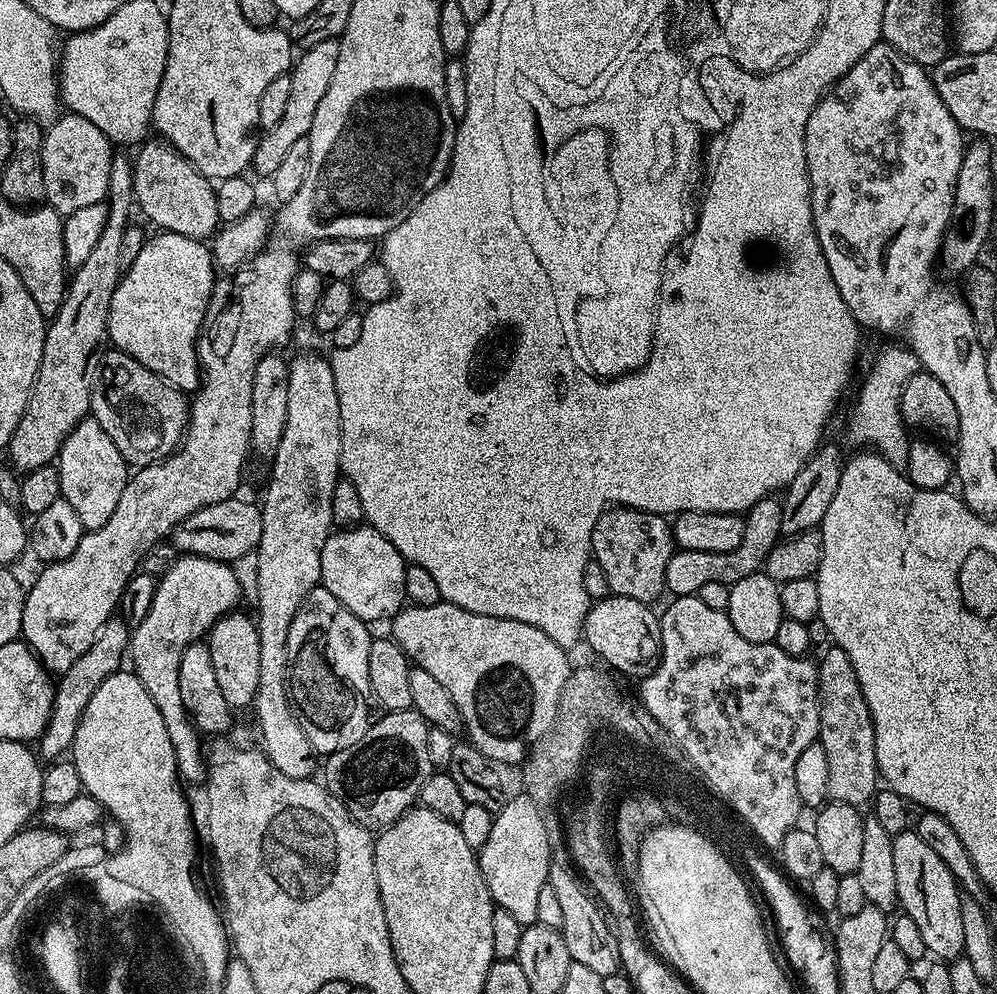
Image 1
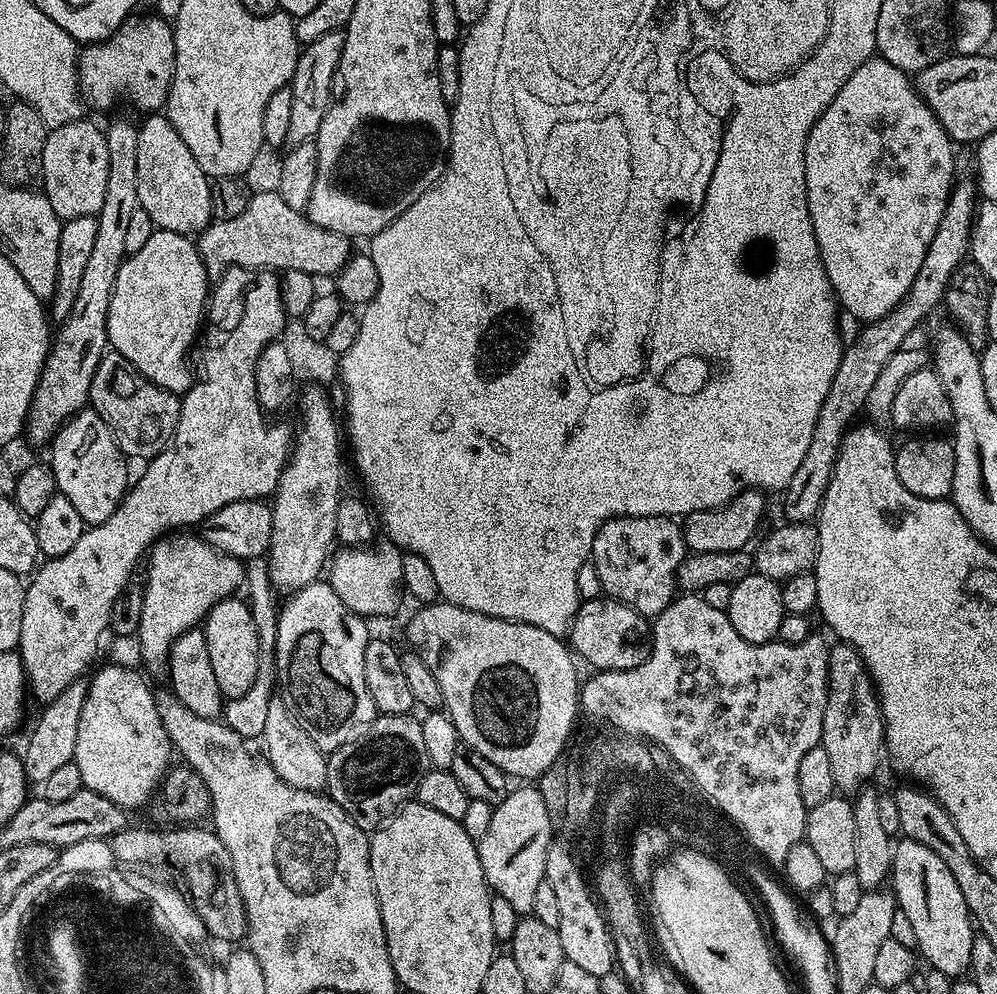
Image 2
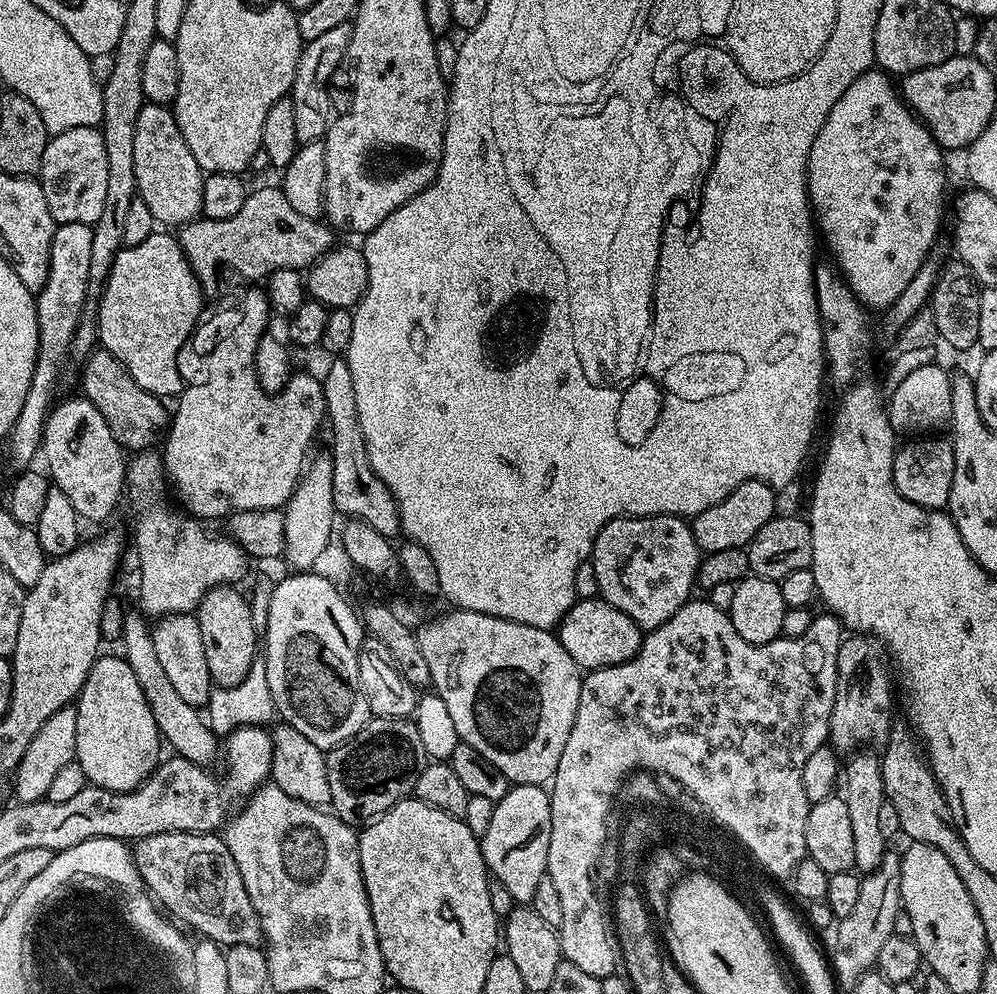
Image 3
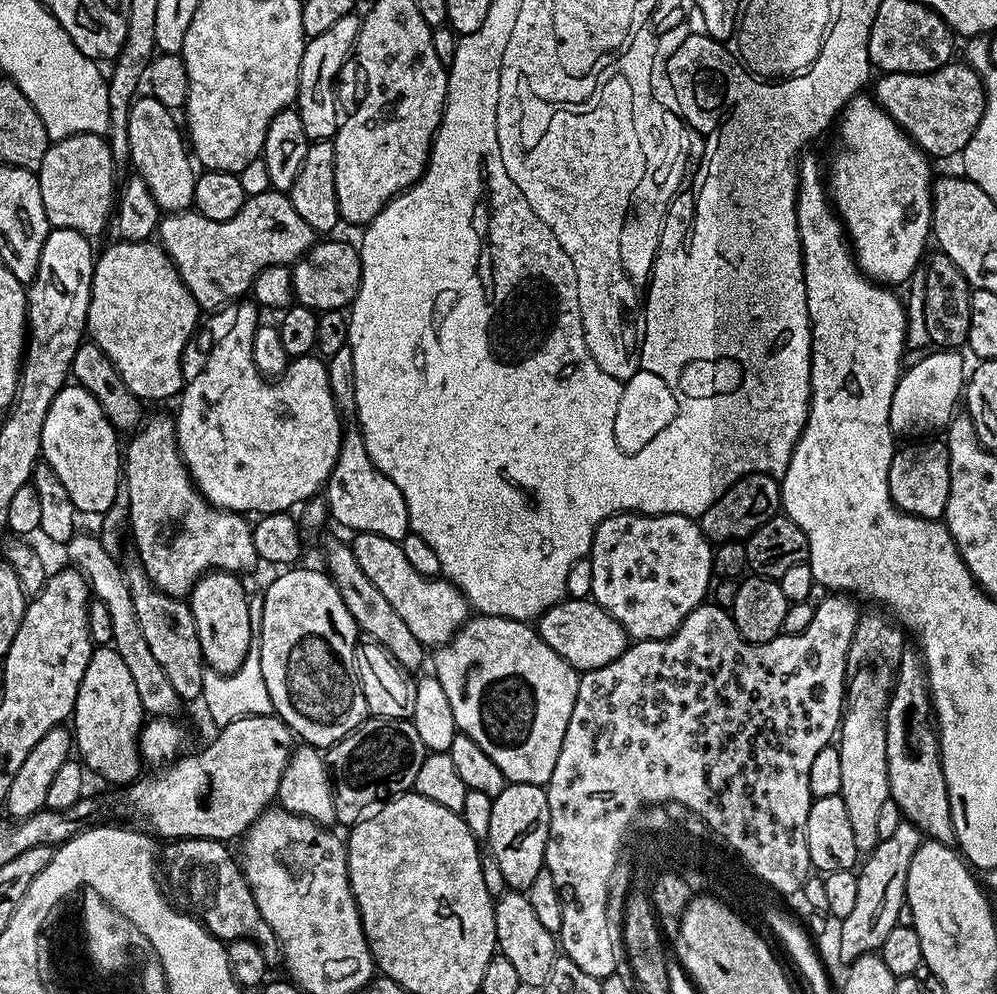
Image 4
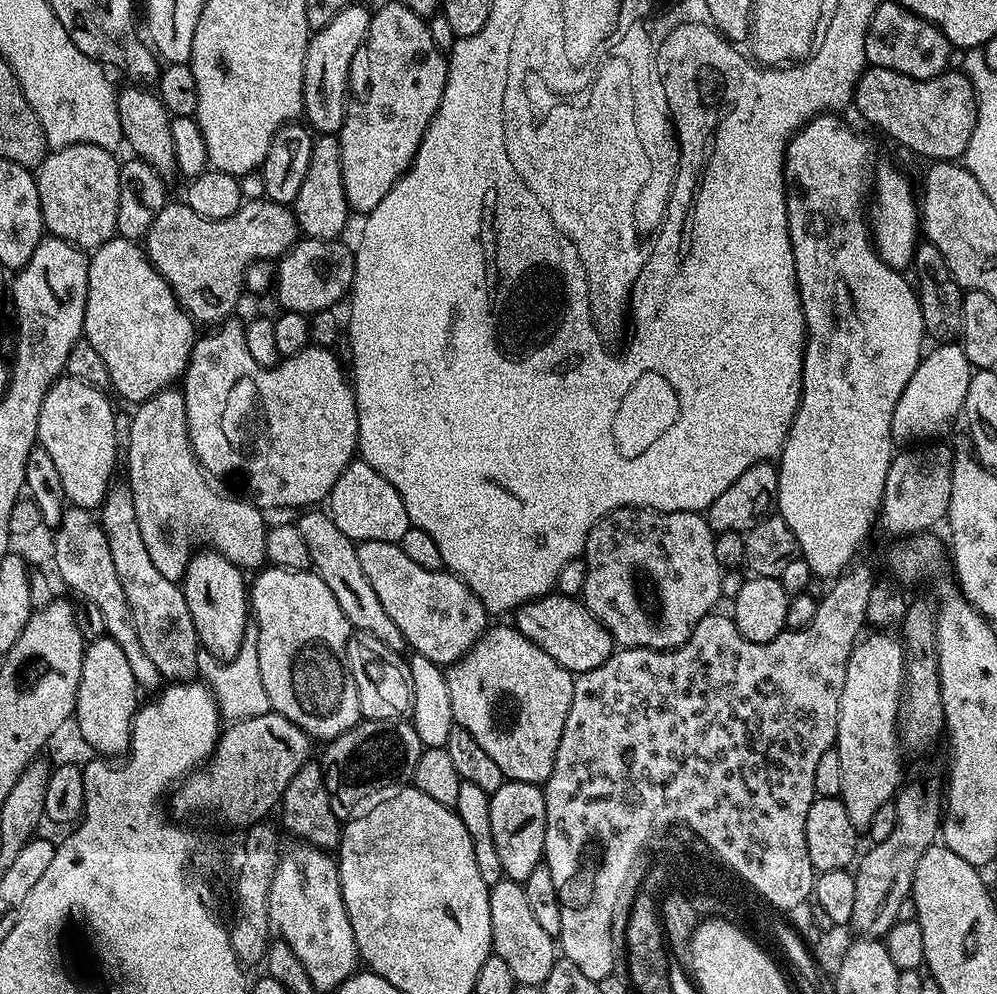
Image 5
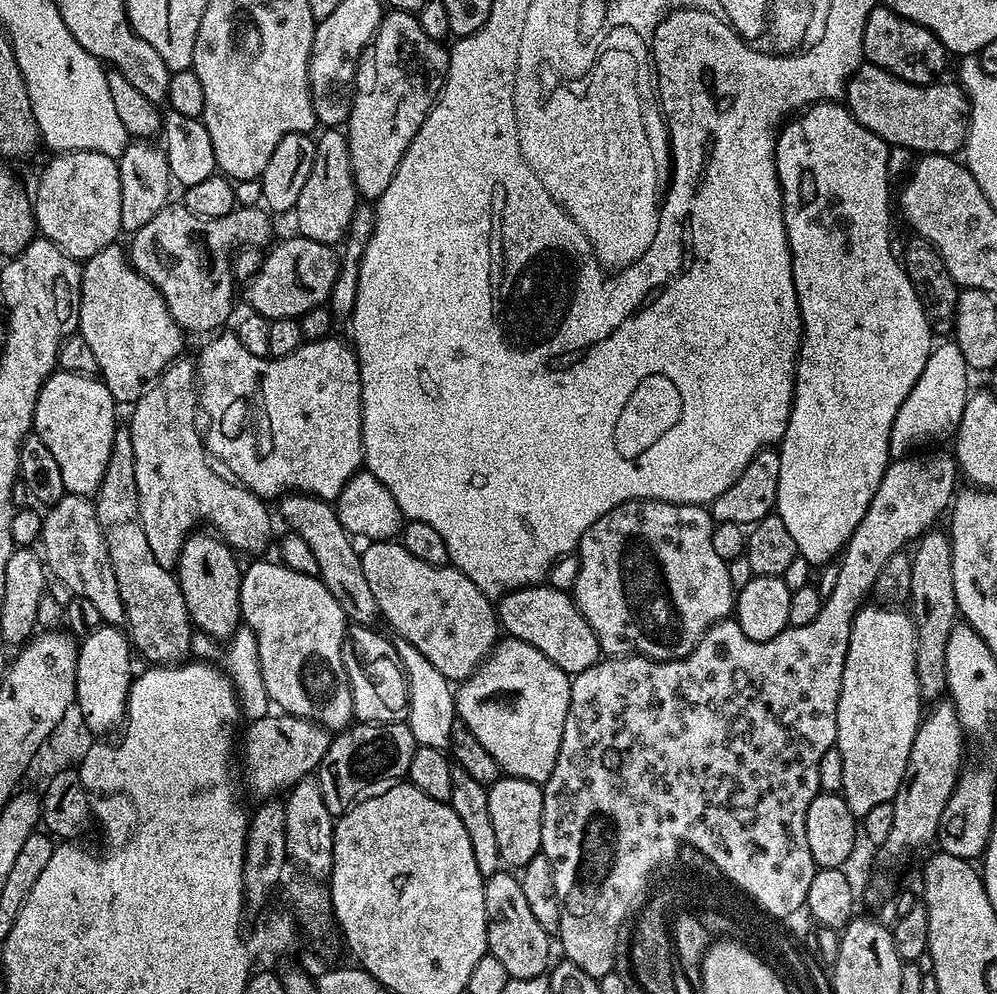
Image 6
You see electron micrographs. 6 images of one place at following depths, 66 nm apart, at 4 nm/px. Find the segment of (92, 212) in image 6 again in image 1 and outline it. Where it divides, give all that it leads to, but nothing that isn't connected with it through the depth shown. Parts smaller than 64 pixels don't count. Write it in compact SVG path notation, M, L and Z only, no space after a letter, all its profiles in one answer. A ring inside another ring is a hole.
M61 114L47 125L42 142L42 178L46 178L46 194L44 200L47 207L60 213L61 217L74 214L74 210L82 210L82 206L94 206L107 197L110 182L110 166L114 155L111 140L90 122L90 118L82 118L75 114Z

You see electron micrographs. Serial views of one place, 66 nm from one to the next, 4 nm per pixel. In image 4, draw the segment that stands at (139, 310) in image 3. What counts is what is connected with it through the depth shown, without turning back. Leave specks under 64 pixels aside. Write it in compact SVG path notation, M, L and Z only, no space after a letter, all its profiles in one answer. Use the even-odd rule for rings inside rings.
M120 240L96 257L92 279L92 297L88 311L87 335L110 358L114 370L126 382L132 394L142 402L179 397L186 383L184 376L184 347L196 328L202 309L182 282L174 262L159 243L148 240Z

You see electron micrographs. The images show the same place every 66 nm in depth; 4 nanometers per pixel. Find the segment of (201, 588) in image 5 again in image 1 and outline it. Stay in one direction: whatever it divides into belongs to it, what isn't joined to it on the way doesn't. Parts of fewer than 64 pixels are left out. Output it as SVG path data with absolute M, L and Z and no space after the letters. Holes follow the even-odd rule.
M233 610L223 616L206 637L210 650L210 659L214 666L214 682L218 682L218 690L222 690L222 698L233 710L240 710L253 703L258 694L258 674L260 669L260 647L255 619L241 610Z

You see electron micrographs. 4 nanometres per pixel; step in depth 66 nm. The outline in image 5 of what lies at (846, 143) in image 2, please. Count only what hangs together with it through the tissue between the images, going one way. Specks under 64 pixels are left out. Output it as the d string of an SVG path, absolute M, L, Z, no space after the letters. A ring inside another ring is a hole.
M877 167L874 173L874 200L876 205L870 208L870 227L872 239L876 245L876 253L891 268L904 270L912 263L912 255L922 236L920 223L920 205L918 192L912 184L896 168Z

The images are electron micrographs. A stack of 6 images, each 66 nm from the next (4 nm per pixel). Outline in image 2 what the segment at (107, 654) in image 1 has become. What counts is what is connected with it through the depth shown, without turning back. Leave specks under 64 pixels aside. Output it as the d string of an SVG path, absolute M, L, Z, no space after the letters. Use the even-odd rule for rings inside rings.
M81 678L75 680L58 698L54 698L49 704L43 705L39 710L40 721L32 728L28 741L24 744L22 759L24 762L24 773L29 785L42 786L50 774L56 773L58 769L73 763L76 758L76 743L78 742L78 718L82 718L82 705L86 702L88 693L88 680Z

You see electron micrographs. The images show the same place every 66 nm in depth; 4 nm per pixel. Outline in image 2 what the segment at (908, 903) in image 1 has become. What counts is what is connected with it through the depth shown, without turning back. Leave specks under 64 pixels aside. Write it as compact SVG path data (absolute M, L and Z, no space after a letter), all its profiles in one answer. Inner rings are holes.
M903 838L895 841L892 850L892 875L890 888L894 893L898 908L906 912L914 926L918 952L928 959L928 968L936 968L942 974L960 978L970 969L970 954L974 950L974 921L950 866L922 842Z

